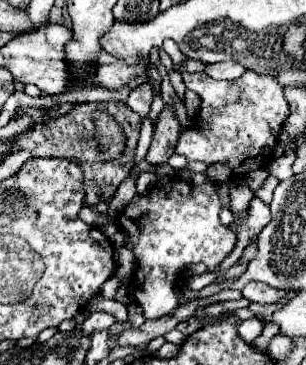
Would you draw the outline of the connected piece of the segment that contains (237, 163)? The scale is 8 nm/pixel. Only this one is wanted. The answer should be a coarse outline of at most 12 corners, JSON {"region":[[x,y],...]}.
{"region":[[182,73],[200,95],[176,153],[236,177],[274,157],[290,115],[274,75]]}

